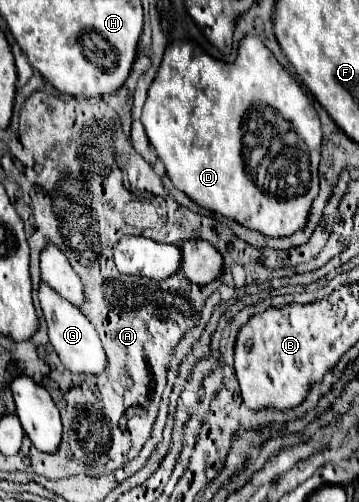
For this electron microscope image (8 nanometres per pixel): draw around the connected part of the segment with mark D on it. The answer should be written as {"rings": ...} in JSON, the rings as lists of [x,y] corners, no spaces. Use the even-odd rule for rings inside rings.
{"rings":[[[247,34],[241,40],[235,62],[217,60],[191,40],[169,44],[165,48],[157,76],[149,86],[141,122],[151,146],[163,160],[173,186],[185,192],[195,204],[211,212],[219,212],[225,218],[269,238],[291,236],[305,226],[311,202],[319,192],[317,166],[321,148],[321,122],[299,82],[283,70],[271,50],[263,46],[261,40],[255,40],[255,36]],[[247,104],[263,104],[271,108],[251,108],[243,122],[241,116],[247,112]]]}

